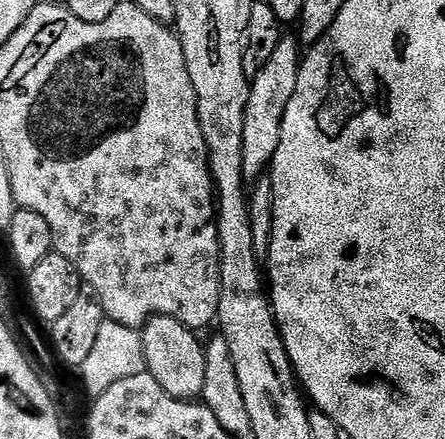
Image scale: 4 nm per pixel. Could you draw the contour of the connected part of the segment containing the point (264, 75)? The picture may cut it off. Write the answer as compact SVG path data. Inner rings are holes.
M283 37L280 45L276 45L268 65L264 65L264 69L250 84L248 109L244 115L244 177L250 185L267 174L276 157L276 149L280 149L280 129L284 129L284 113L288 113L288 101L292 101L292 93L296 93L296 81L300 77L304 58L299 40L294 39Z

